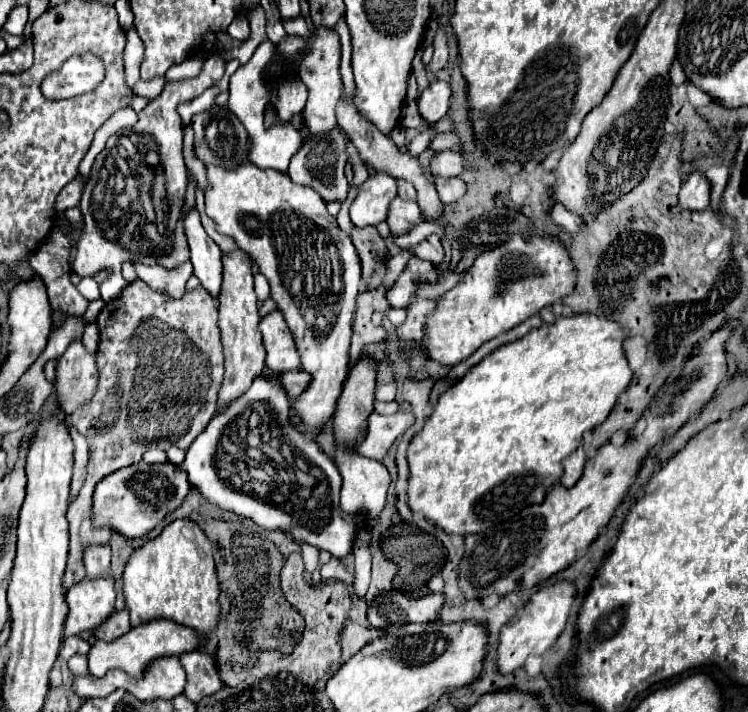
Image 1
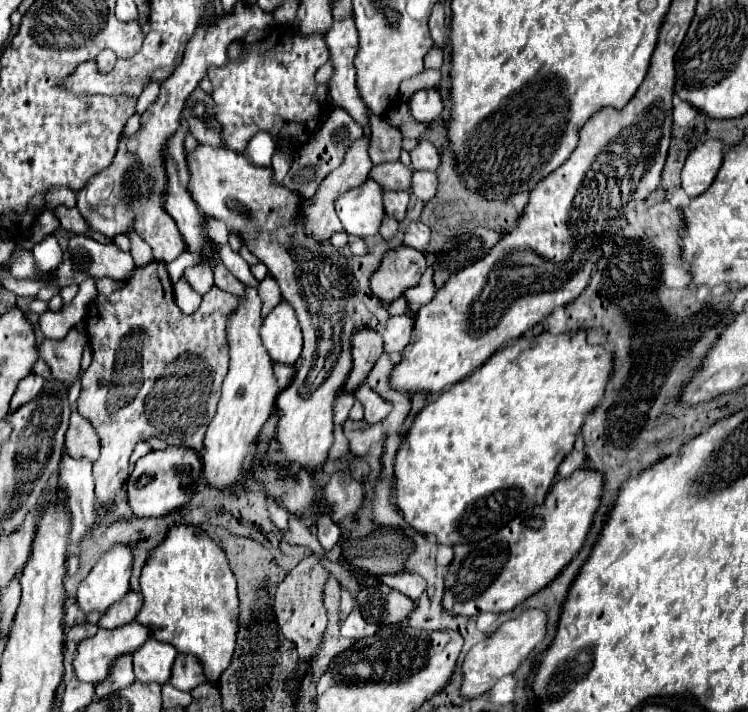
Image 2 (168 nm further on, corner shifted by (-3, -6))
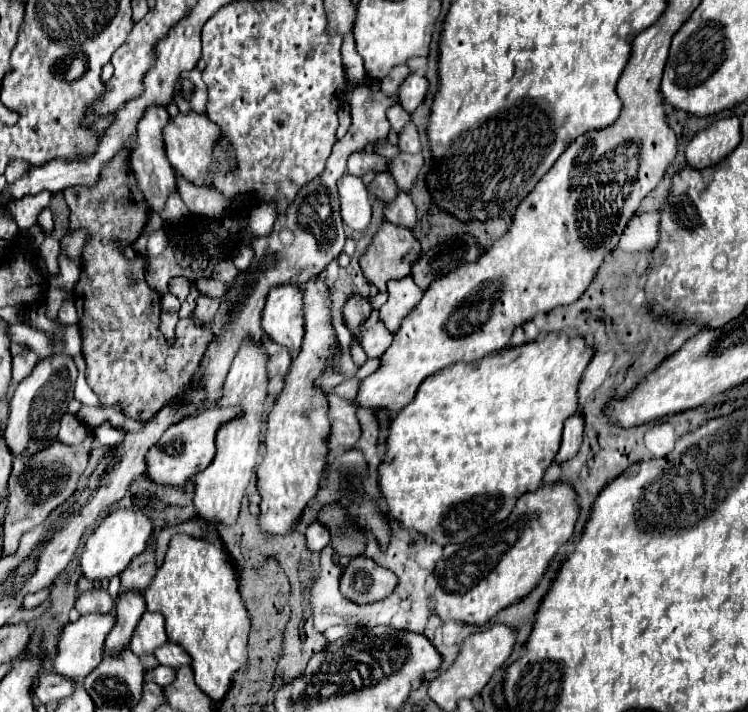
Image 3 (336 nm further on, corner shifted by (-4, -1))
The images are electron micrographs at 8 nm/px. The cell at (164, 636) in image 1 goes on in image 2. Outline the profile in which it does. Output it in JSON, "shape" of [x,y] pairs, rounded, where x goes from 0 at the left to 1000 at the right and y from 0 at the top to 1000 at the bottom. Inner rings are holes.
{"shape":[[[180,871],[151,885],[132,882],[127,893],[106,902],[103,921],[98,927],[100,949],[108,958],[122,958],[122,961],[140,955],[140,949],[146,947],[146,933],[159,919],[183,913],[197,896],[199,885]]]}

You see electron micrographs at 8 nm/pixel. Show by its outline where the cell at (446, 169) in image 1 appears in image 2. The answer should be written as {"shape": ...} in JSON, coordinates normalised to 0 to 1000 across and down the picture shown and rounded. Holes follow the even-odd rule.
{"shape":[[[560,197],[560,202],[547,213],[549,216],[549,233],[555,239],[576,239],[582,242],[590,222],[587,222],[587,213],[582,211],[582,205],[571,197]]]}

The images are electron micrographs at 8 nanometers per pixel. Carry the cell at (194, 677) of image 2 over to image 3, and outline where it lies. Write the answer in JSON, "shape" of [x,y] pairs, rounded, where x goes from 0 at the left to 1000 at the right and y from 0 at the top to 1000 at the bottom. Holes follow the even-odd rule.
{"shape":[[[225,900],[222,906],[217,906],[211,914],[206,914],[209,926],[214,928],[214,934],[225,934],[230,940],[238,940],[238,937],[251,937],[257,934],[257,926],[254,920],[235,903]]]}

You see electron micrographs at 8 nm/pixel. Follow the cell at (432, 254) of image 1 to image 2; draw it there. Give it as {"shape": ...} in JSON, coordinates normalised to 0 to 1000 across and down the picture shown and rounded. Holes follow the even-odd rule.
{"shape":[[[549,312],[544,320],[541,320],[541,334],[539,340],[549,348],[557,348],[557,351],[568,351],[571,343],[574,343],[574,334],[576,334],[576,323],[566,315],[566,312]]]}

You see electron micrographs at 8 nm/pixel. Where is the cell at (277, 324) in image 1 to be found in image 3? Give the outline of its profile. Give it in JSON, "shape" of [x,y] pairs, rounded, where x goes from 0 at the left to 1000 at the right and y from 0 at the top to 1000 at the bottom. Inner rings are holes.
{"shape":[[[380,400],[361,409],[350,442],[350,462],[366,482],[388,493],[401,490],[406,473],[406,440],[398,403]]]}

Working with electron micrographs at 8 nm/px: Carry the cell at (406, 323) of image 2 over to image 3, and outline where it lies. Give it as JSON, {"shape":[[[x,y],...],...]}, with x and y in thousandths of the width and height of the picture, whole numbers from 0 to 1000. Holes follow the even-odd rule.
{"shape":[[[505,454],[505,456],[484,465],[481,485],[492,501],[508,501],[516,493],[516,487],[521,487],[524,473],[527,473],[527,468],[516,465],[516,459],[511,459],[511,454]]]}

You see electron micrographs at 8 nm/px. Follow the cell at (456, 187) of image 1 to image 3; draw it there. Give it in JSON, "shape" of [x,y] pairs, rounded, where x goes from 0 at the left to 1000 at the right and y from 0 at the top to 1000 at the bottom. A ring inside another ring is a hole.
{"shape":[[[535,215],[529,223],[524,223],[519,229],[519,237],[521,237],[521,246],[527,249],[529,260],[537,268],[548,271],[548,265],[556,257],[556,249],[559,249],[559,240],[564,237],[564,232],[567,232],[564,218],[543,218],[543,215]]]}

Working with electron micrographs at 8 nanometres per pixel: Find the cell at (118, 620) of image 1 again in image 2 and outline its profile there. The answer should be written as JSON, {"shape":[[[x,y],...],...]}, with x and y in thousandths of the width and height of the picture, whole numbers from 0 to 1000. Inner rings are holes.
{"shape":[[[178,829],[170,831],[156,848],[151,848],[140,860],[140,865],[135,865],[132,879],[148,885],[148,882],[159,882],[159,879],[167,879],[167,876],[178,874],[183,860],[186,860],[186,854],[189,854],[189,848],[191,848],[189,831],[178,831]]]}

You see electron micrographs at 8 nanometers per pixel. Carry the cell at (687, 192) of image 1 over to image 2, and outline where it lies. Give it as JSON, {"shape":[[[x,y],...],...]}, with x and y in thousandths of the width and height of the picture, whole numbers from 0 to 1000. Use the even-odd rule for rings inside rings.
{"shape":[[[964,197],[934,199],[921,213],[910,242],[916,272],[921,278],[940,272],[953,258],[964,230],[967,230],[967,199]]]}

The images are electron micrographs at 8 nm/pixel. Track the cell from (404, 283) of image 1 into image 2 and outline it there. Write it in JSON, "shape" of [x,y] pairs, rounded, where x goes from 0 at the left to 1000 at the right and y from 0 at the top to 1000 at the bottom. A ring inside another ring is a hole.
{"shape":[[[536,343],[512,360],[507,376],[496,388],[496,407],[512,424],[523,424],[533,419],[541,404],[555,402],[568,376],[568,360],[560,351]]]}

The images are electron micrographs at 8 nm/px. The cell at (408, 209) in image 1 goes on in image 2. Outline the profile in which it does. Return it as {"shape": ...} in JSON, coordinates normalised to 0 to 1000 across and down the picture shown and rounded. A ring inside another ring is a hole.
{"shape":[[[512,270],[512,287],[515,301],[536,312],[541,306],[541,295],[547,287],[547,270]]]}

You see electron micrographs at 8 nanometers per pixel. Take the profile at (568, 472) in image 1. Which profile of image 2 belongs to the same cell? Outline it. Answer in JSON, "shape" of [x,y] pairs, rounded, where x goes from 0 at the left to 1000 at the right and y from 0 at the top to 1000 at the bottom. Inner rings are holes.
{"shape":[[[774,612],[766,626],[766,635],[758,638],[755,646],[747,652],[745,666],[747,666],[747,671],[761,671],[769,660],[779,657],[779,652],[782,652],[782,635],[779,635],[779,615]]]}

